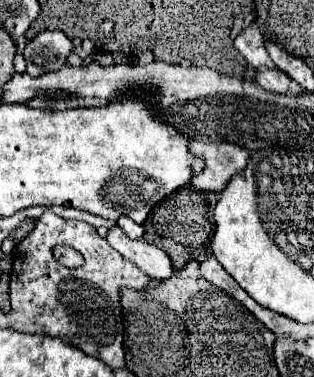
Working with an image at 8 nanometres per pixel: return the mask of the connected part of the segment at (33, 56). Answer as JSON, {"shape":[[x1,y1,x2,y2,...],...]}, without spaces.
{"shape":[[42,31,32,41,26,43,24,59,26,73,30,77,40,77,42,73,58,71,66,65,66,57,72,53,72,41,58,31]]}

